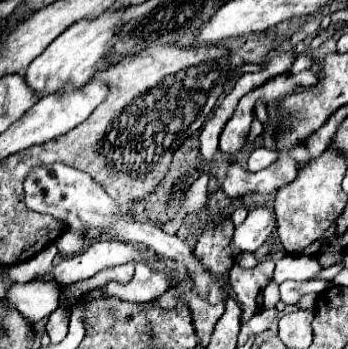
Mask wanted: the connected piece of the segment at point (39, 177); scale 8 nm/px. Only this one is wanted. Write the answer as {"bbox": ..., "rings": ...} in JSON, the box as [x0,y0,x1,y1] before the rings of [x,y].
{"bbox":[24,162,226,304],"rings":[[[62,162],[40,166],[38,170],[34,170],[26,178],[24,194],[26,194],[26,206],[30,210],[40,212],[40,214],[52,214],[54,218],[64,220],[68,224],[68,228],[72,228],[72,230],[86,232],[86,228],[90,228],[90,226],[106,228],[104,232],[110,234],[112,238],[118,238],[122,242],[132,242],[132,244],[138,244],[138,246],[148,246],[164,258],[182,262],[186,266],[186,270],[192,278],[192,284],[194,284],[194,288],[196,288],[196,292],[200,294],[202,300],[206,300],[210,304],[218,304],[218,302],[226,300],[226,296],[222,294],[222,286],[220,286],[218,278],[214,274],[210,274],[202,266],[202,262],[198,262],[194,258],[192,248],[184,240],[180,240],[178,236],[170,236],[170,234],[162,232],[160,226],[152,226],[148,222],[136,220],[130,214],[122,214],[122,210],[118,210],[118,206],[114,206],[114,200],[102,190],[102,186],[98,186],[90,178],[90,174],[80,172],[80,170],[76,170],[72,166],[66,166]]]}

